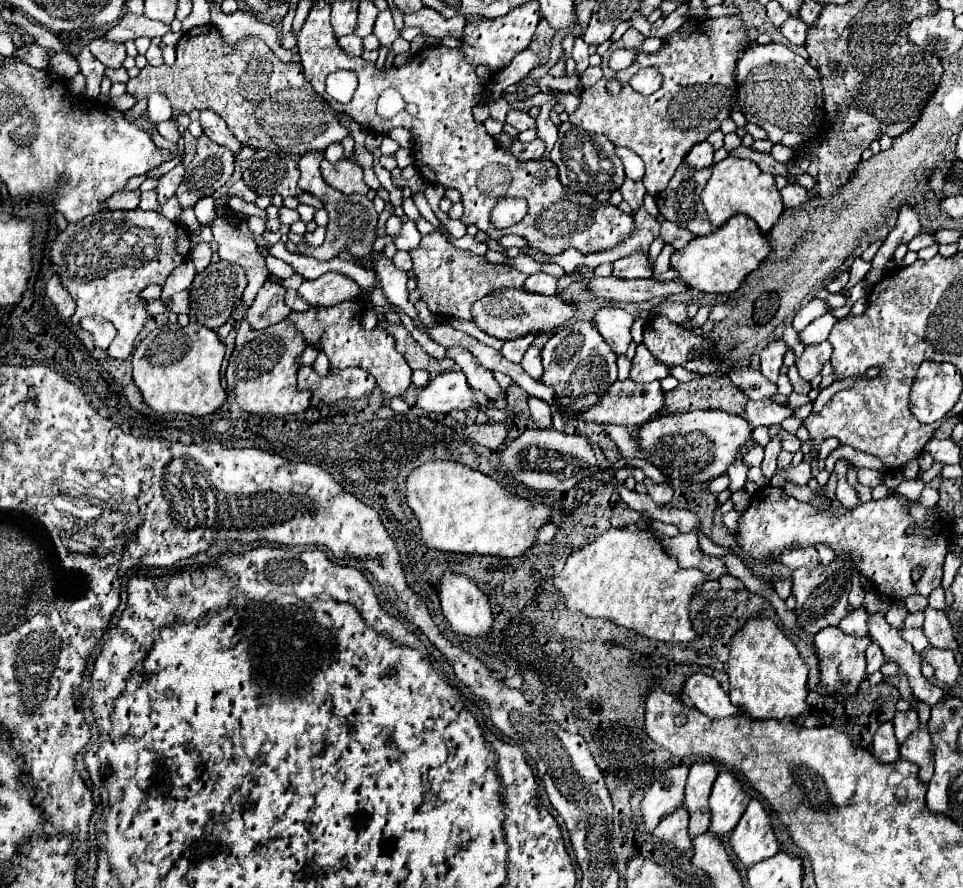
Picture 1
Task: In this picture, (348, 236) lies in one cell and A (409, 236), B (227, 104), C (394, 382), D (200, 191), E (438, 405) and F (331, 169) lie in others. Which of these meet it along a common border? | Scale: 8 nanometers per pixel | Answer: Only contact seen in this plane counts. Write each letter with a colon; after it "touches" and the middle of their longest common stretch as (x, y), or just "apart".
A: apart
B: touches (311, 150)
C: apart
D: apart
E: apart
F: touches (336, 188)

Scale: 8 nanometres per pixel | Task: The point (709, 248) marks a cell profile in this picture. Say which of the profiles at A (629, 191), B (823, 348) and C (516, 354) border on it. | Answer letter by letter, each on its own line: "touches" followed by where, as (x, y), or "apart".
A: apart
B: apart
C: apart

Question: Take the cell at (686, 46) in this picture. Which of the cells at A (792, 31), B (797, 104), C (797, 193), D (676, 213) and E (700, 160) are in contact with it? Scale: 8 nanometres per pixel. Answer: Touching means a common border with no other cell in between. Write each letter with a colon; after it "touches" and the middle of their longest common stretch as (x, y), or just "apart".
A: apart
B: touches (736, 73)
C: apart
D: touches (669, 180)
E: touches (692, 148)

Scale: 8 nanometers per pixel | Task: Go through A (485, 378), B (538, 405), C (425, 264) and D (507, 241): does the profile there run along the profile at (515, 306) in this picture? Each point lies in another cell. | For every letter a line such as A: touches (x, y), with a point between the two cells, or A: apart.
A: apart
B: apart
C: touches (489, 294)
D: apart

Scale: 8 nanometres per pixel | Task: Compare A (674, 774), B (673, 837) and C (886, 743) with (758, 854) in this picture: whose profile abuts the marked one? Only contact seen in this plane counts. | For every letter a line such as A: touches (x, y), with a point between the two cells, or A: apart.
A: apart
B: apart
C: apart

